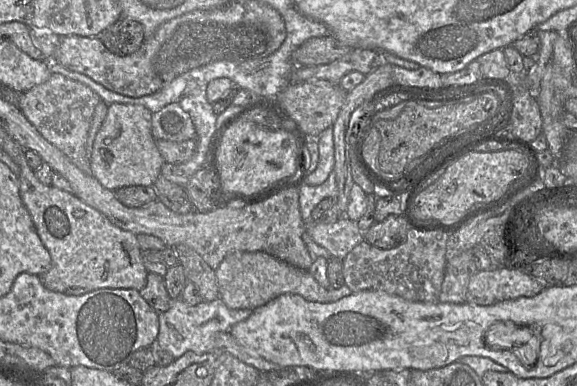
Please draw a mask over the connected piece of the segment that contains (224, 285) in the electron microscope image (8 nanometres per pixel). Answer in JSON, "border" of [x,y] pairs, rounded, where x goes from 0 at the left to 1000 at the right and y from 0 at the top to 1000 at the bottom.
{"border":[[[461,653],[395,658],[374,697],[380,769],[400,801],[444,801],[487,762],[508,759],[534,780],[572,782],[568,749],[556,741],[534,699],[513,694]]]}

